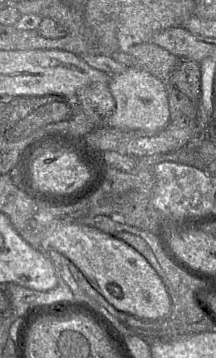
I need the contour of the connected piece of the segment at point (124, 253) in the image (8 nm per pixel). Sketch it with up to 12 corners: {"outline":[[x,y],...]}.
{"outline":[[77,223],[49,226],[55,250],[121,312],[165,319],[170,295],[134,248]]}

